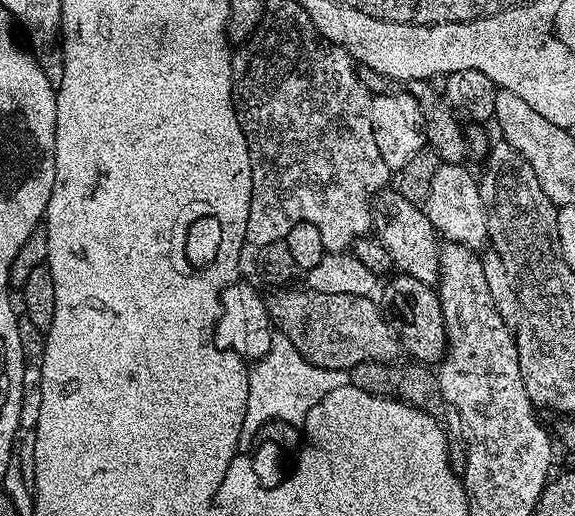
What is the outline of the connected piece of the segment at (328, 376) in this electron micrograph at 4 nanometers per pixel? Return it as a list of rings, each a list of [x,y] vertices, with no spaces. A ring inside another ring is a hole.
[[[281,333],[275,334],[272,345],[264,357],[249,368],[248,409],[244,413],[244,425],[240,429],[239,448],[246,449],[256,440],[259,429],[266,422],[279,419],[295,425],[305,424],[312,405],[316,405],[332,389],[347,386],[350,382],[349,371],[332,371],[310,363],[296,349],[296,345]]]

